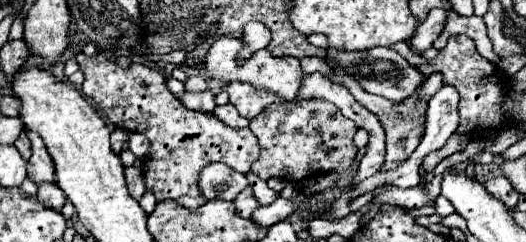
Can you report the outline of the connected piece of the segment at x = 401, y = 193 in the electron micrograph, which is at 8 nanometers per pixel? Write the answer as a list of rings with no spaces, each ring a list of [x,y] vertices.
[[[435,175],[433,179],[429,179],[417,187],[409,187],[409,189],[393,187],[391,191],[375,195],[373,203],[389,203],[389,205],[399,205],[403,209],[415,209],[415,207],[419,209],[419,207],[433,203],[439,197],[441,181],[442,175]]]

